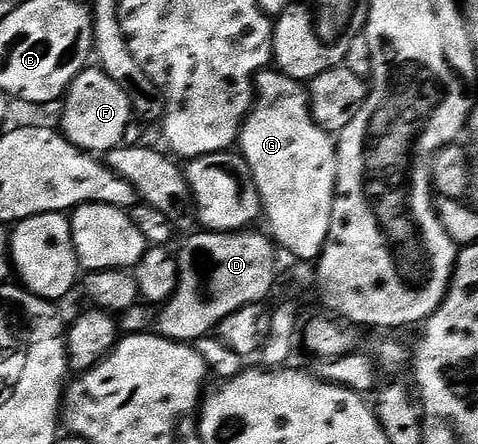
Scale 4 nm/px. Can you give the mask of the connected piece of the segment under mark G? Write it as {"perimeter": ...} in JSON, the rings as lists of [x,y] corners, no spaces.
{"perimeter":[[[277,69],[259,71],[256,76],[256,98],[250,113],[242,125],[240,154],[246,160],[251,177],[262,202],[264,223],[270,226],[269,234],[284,252],[295,255],[298,261],[314,261],[322,254],[328,237],[328,225],[332,221],[332,201],[338,172],[338,148],[331,132],[326,131],[314,119],[310,111],[307,88],[299,80],[282,74]]]}

